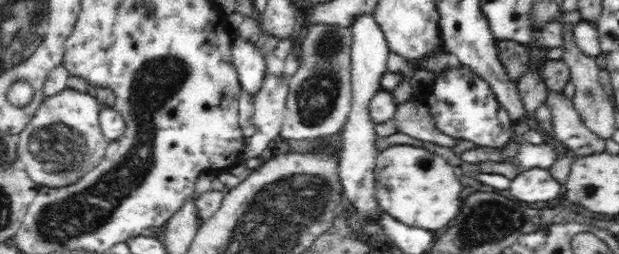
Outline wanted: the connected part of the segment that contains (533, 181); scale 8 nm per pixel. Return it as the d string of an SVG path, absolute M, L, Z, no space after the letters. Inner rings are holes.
M534 166L517 174L510 182L507 193L512 198L535 203L549 202L563 194L564 185L551 175L549 169Z

